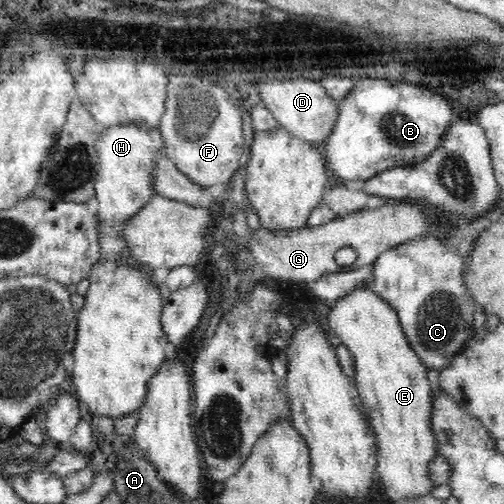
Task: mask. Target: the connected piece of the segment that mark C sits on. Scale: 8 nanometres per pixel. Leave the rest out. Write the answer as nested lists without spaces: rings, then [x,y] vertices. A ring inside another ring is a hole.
[[[422,235],[386,250],[376,259],[373,268],[374,276],[371,288],[397,312],[404,335],[415,354],[420,357],[428,369],[440,371],[444,366],[448,366],[452,356],[460,353],[463,344],[476,332],[470,327],[476,306],[474,306],[468,289],[464,287],[465,263],[463,257],[450,252],[445,241],[434,238],[434,236]]]

